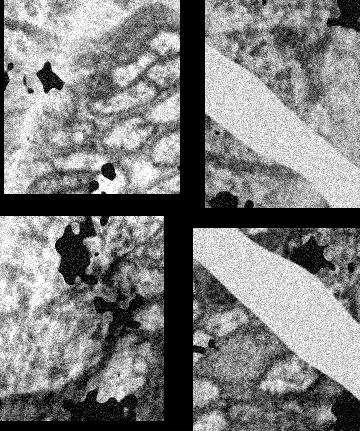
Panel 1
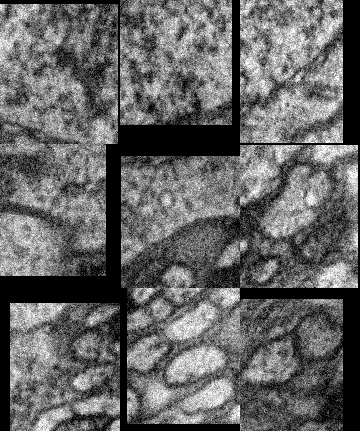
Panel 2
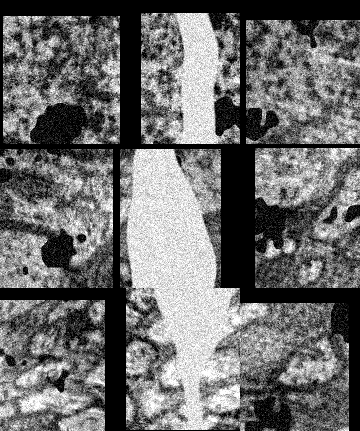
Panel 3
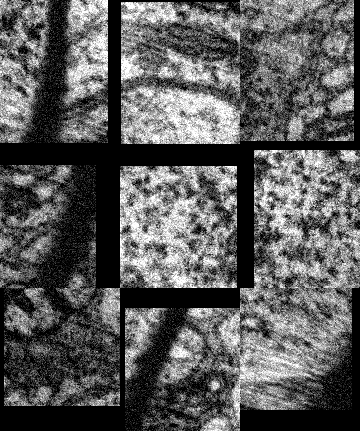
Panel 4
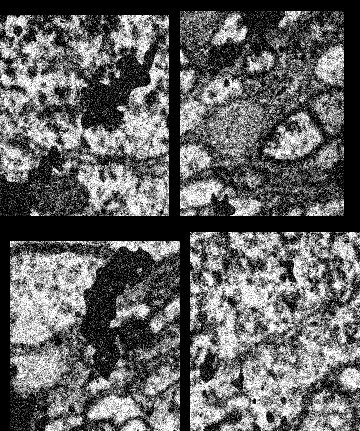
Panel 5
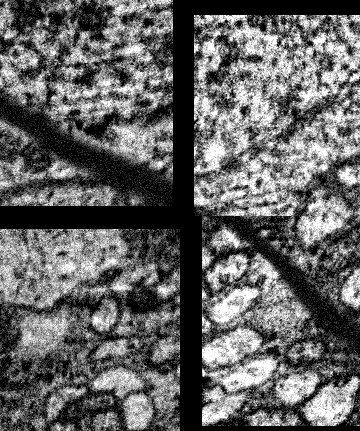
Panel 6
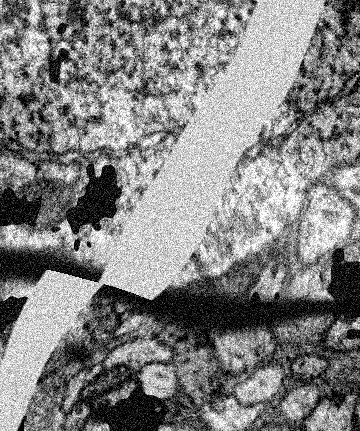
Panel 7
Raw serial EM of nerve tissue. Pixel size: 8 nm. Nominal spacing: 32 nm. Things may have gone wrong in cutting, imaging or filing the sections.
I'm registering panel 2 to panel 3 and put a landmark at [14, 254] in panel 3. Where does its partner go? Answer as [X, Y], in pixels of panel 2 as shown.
[12, 237]

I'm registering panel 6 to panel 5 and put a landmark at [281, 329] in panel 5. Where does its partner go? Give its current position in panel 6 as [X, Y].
[273, 131]

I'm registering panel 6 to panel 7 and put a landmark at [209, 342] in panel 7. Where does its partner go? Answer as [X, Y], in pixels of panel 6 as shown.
[174, 367]

